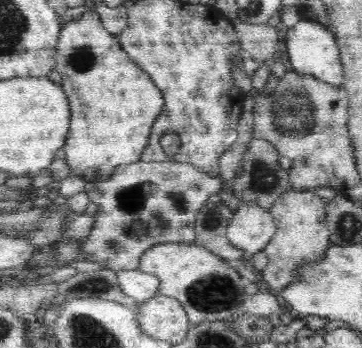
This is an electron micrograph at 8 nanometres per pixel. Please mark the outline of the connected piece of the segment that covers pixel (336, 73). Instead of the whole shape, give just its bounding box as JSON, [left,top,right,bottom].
[286,19,343,86]

